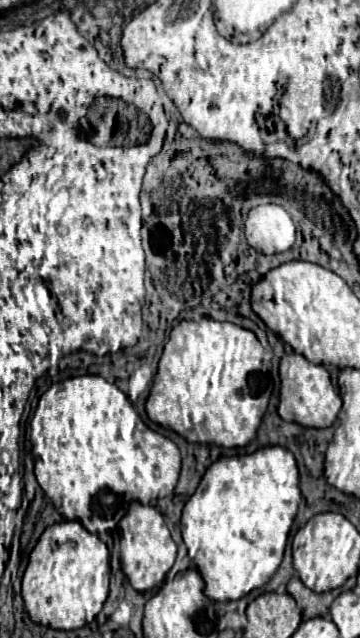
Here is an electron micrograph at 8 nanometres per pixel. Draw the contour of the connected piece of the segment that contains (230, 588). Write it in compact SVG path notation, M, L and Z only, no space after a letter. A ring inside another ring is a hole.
M265 447L265 449L259 449L259 451L251 453L251 455L243 455L243 457L235 457L235 459L221 457L219 461L215 461L205 471L197 491L191 495L191 499L183 507L181 533L183 533L183 541L185 541L187 549L189 549L189 557L193 559L193 563L197 565L199 573L201 573L201 577L205 581L205 593L207 593L209 599L213 599L213 601L235 601L235 599L241 599L249 591L265 585L273 577L273 573L281 565L281 559L283 559L283 553L285 553L285 545L287 545L287 537L289 537L289 531L291 531L291 525L293 525L293 519L295 519L295 513L297 513L297 507L299 507L299 501L301 501L301 493L299 493L299 471L297 471L297 465L295 465L295 457L283 447Z

